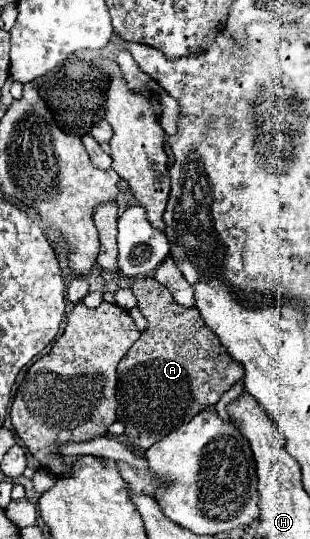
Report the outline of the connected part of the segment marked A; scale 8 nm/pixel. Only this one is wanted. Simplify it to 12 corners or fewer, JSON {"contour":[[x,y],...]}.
{"contour":[[152,277],[148,327],[118,363],[116,411],[142,453],[242,381],[196,307]]}

